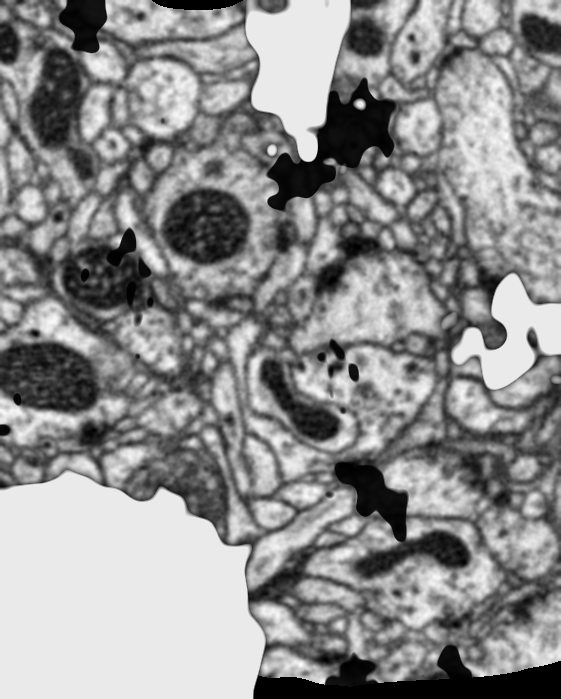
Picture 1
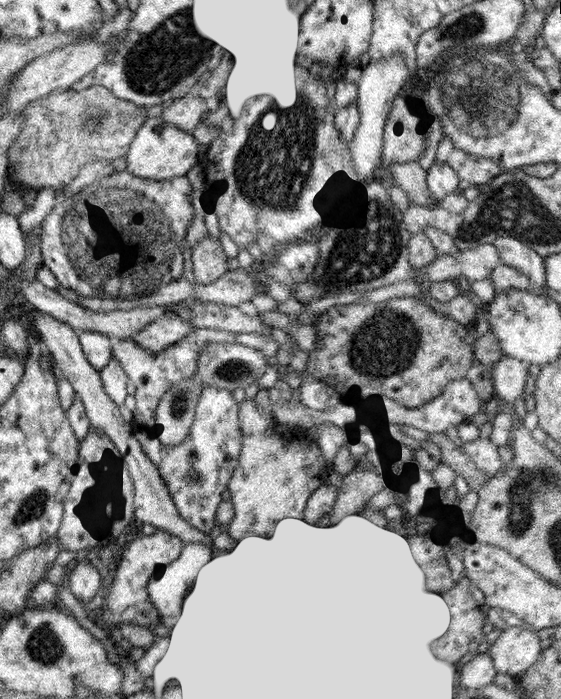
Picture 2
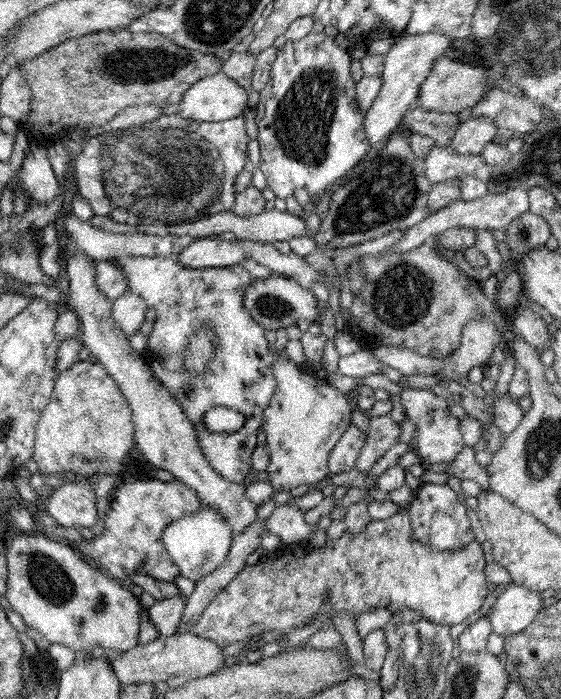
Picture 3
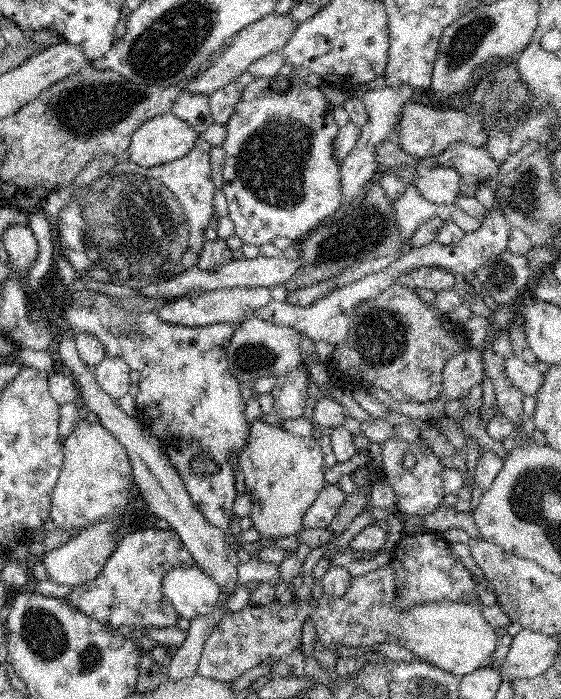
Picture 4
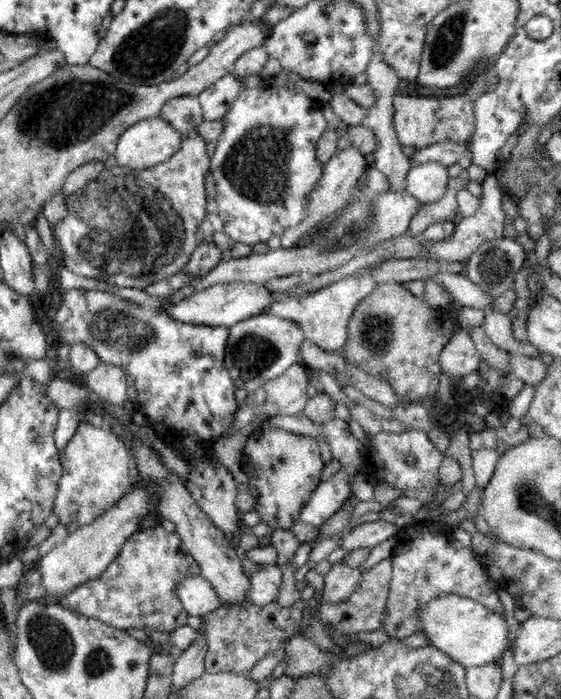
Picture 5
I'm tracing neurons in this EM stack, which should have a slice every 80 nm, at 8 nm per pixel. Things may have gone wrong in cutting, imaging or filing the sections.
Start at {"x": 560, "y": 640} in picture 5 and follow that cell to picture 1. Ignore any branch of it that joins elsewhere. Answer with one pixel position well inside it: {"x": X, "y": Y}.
{"x": 482, "y": 11}

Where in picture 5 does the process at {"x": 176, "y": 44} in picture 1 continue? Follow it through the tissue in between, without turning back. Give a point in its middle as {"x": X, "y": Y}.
{"x": 553, "y": 407}

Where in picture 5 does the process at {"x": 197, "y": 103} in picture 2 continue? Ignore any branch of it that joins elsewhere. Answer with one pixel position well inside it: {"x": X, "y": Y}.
{"x": 183, "y": 113}

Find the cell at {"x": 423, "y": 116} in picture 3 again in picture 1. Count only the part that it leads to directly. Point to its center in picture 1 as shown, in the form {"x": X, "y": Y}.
{"x": 41, "y": 238}

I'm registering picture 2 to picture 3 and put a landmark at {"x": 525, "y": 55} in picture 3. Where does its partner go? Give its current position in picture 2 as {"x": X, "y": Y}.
{"x": 468, "y": 106}

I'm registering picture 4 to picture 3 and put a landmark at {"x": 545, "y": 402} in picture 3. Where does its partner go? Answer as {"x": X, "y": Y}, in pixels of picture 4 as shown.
{"x": 524, "y": 444}

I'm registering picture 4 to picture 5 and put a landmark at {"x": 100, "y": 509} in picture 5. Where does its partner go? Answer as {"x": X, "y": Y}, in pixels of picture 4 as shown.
{"x": 101, "y": 507}

